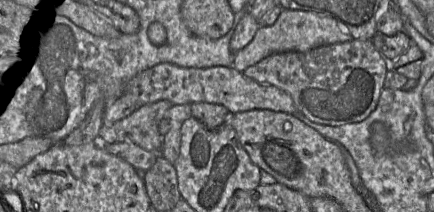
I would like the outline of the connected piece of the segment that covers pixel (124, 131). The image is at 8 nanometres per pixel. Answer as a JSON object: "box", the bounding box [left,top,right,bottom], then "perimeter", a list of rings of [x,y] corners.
{"box":[99,100,173,152],"perimeter":[[[167,100],[146,104],[124,119],[114,123],[104,123],[99,131],[103,145],[115,142],[132,142],[141,148],[159,152],[163,136],[159,132],[159,122],[173,104]]]}

